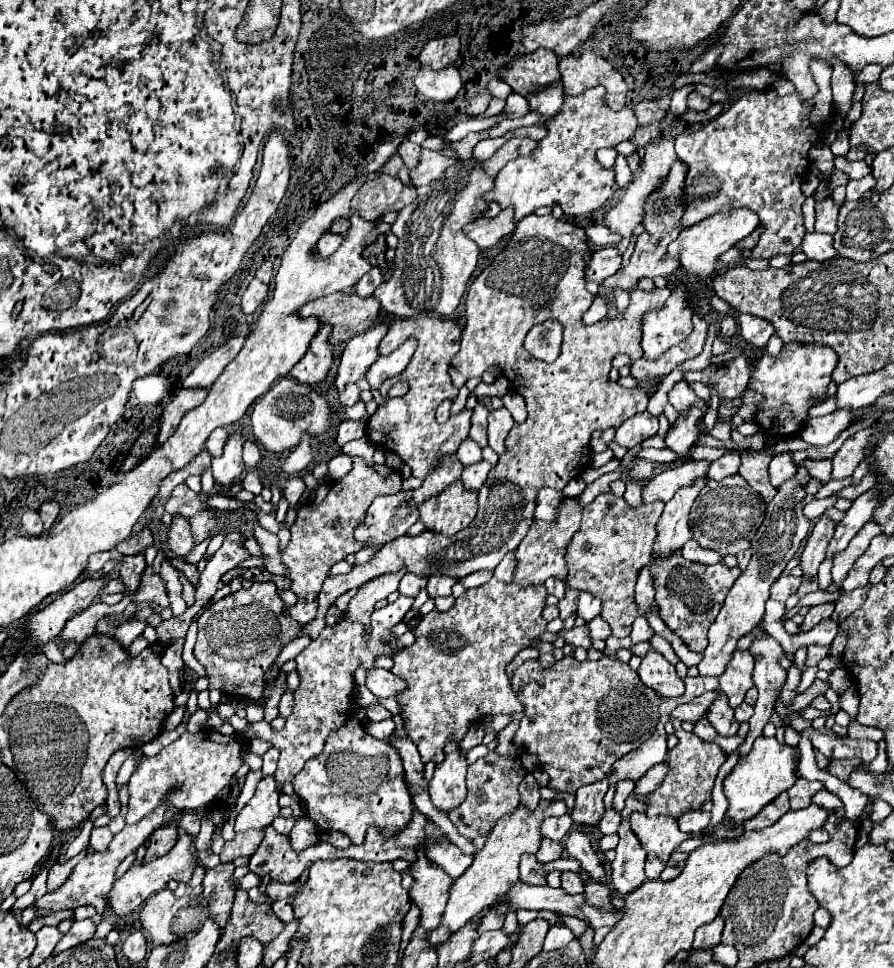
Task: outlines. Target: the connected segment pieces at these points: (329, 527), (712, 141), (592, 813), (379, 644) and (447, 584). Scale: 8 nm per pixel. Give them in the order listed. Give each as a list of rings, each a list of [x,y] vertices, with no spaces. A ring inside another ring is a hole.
[[[353,457],[351,473],[345,475],[341,481],[331,481],[329,485],[331,489],[321,505],[313,509],[307,509],[309,505],[303,505],[303,509],[299,509],[297,519],[291,525],[291,541],[283,553],[283,563],[289,567],[287,577],[291,579],[291,591],[305,601],[317,599],[333,563],[361,549],[361,545],[353,539],[353,529],[365,517],[375,497],[397,493],[401,489],[401,473],[393,471],[389,479],[383,479],[361,457]]]
[[[813,59],[810,62],[813,76],[817,76],[819,93],[813,99],[801,101],[797,95],[777,97],[771,89],[763,91],[747,91],[741,95],[727,111],[707,121],[699,131],[679,133],[675,139],[675,153],[681,161],[687,163],[687,177],[683,185],[683,207],[685,213],[681,217],[681,227],[691,227],[711,217],[713,213],[731,213],[733,209],[747,207],[759,215],[761,237],[757,245],[751,249],[753,259],[771,259],[775,255],[793,255],[795,247],[801,245],[805,237],[803,213],[801,205],[805,203],[805,195],[801,193],[801,183],[805,171],[809,167],[807,153],[815,141],[821,141],[823,131],[833,121],[831,109],[831,67],[825,61]]]
[[[607,777],[601,781],[595,781],[595,785],[585,785],[577,789],[575,793],[575,807],[573,807],[573,821],[575,823],[587,823],[587,825],[597,825],[597,821],[603,815],[603,797],[609,789]]]
[[[399,597],[395,603],[389,603],[387,607],[371,613],[371,635],[367,633],[367,627],[361,623],[349,623],[343,621],[333,627],[325,627],[317,639],[311,641],[311,645],[297,655],[297,673],[301,679],[301,685],[295,693],[295,705],[291,717],[287,717],[285,727],[281,731],[272,730],[270,723],[259,721],[249,724],[246,718],[240,718],[236,714],[226,722],[231,723],[235,732],[244,733],[248,740],[258,738],[268,741],[281,751],[279,765],[275,771],[277,791],[281,791],[283,783],[289,783],[317,753],[321,753],[327,737],[335,733],[351,715],[353,715],[353,689],[355,689],[355,671],[363,667],[365,671],[375,669],[375,659],[379,655],[393,657],[401,649],[391,647],[393,627],[405,617],[405,613],[411,609],[413,599],[411,597]]]
[[[431,575],[429,581],[427,581],[427,593],[431,599],[437,599],[437,597],[445,597],[445,595],[451,595],[451,587],[457,579],[453,577],[445,577],[445,575]]]

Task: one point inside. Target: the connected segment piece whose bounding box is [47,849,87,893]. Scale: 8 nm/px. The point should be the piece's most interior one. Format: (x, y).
(59, 873)

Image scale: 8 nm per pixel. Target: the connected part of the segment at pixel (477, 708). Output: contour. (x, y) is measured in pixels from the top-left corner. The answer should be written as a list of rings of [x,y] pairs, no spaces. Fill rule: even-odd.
[[[491,579],[479,587],[467,589],[449,611],[433,609],[423,617],[419,627],[415,629],[417,641],[405,647],[401,653],[393,657],[395,665],[391,673],[407,681],[407,689],[397,695],[401,705],[401,715],[405,719],[405,729],[409,739],[417,745],[423,763],[435,759],[437,763],[443,759],[443,745],[447,735],[453,735],[455,741],[461,741],[469,727],[483,715],[499,715],[499,713],[517,713],[523,711],[509,679],[505,675],[505,665],[523,649],[529,647],[531,639],[539,639],[545,631],[547,621],[541,617],[545,607],[545,585],[531,585],[527,589],[511,583],[501,583]]]

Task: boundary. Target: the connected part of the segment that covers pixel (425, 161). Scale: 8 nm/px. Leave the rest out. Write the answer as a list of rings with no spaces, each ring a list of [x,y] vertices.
[[[423,149],[421,151],[421,163],[417,169],[411,171],[411,181],[413,185],[429,185],[431,181],[437,181],[441,177],[445,177],[447,167],[451,167],[453,163],[457,163],[457,159],[445,157],[439,151],[431,151],[431,149]]]

